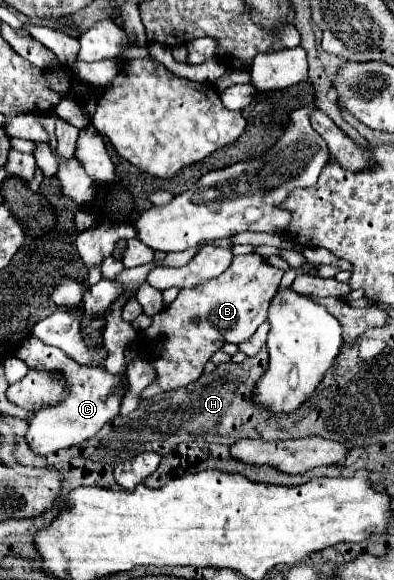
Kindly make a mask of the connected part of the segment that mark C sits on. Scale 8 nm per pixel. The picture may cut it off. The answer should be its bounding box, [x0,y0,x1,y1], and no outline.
[17,336,127,454]

